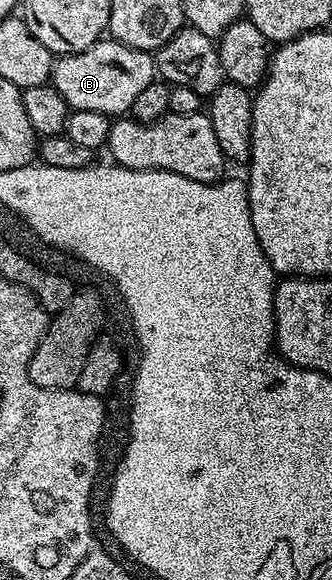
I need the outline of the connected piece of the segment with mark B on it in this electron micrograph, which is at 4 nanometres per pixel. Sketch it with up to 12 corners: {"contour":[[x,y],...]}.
{"contour":[[115,40],[59,55],[50,84],[72,110],[124,116],[156,59]]}

